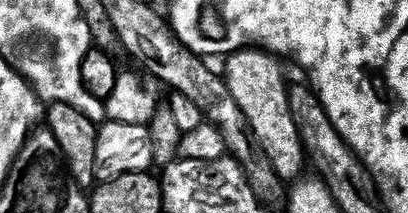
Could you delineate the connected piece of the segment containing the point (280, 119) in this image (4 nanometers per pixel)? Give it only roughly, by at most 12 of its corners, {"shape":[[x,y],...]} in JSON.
{"shape":[[229,54],[226,89],[280,180],[308,154],[279,58]]}

